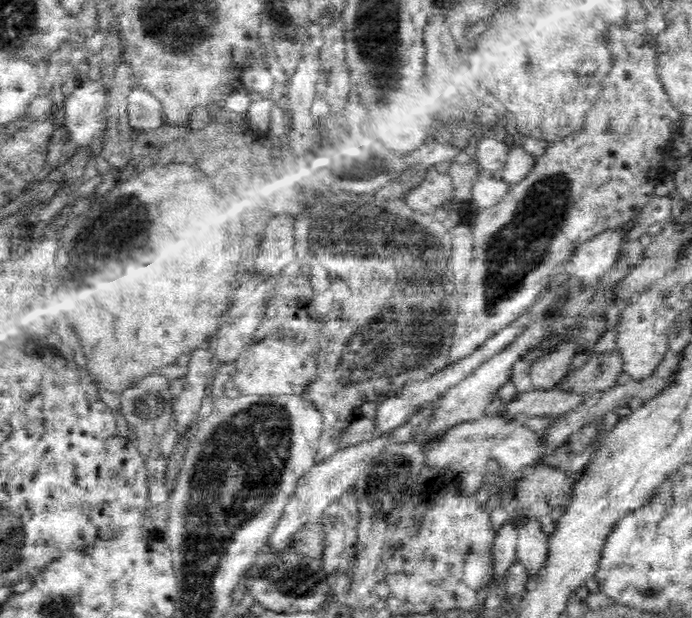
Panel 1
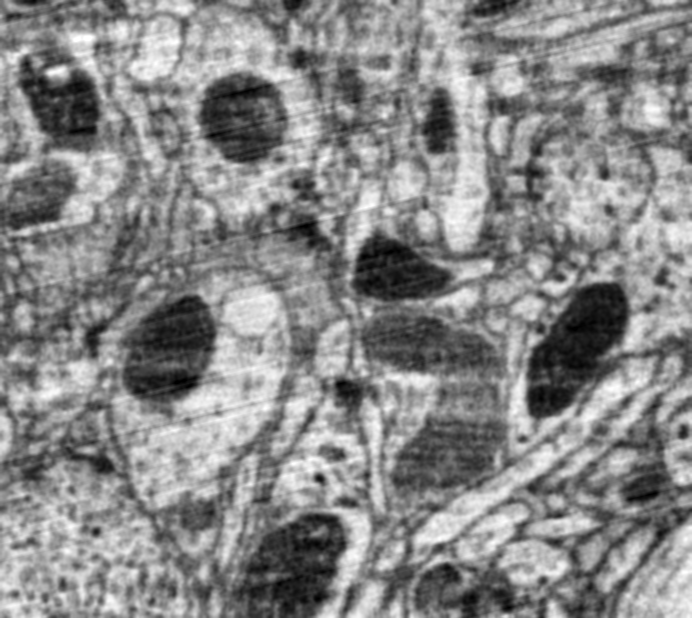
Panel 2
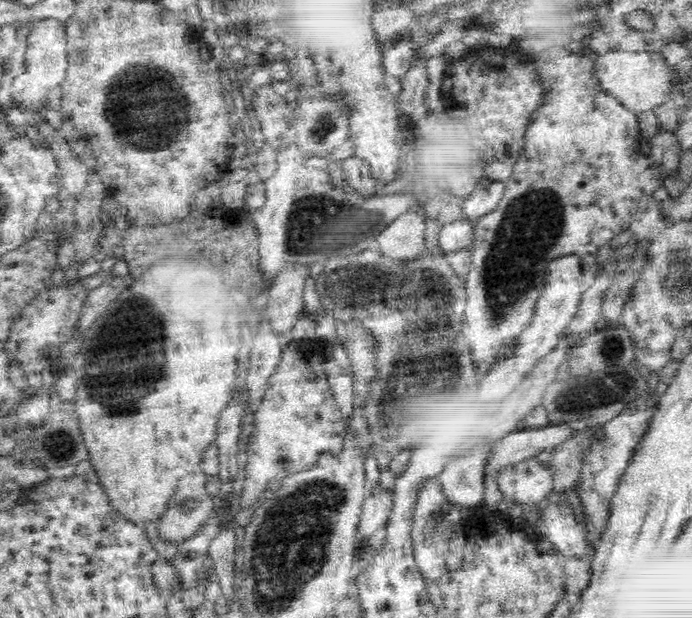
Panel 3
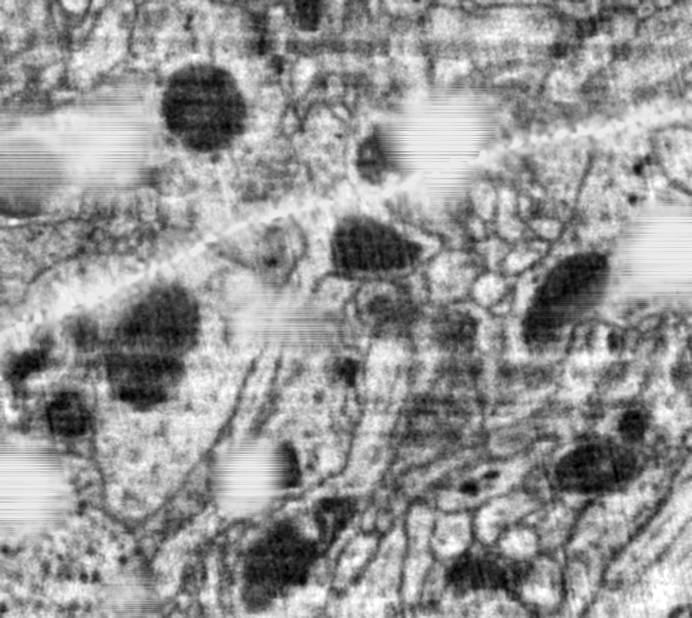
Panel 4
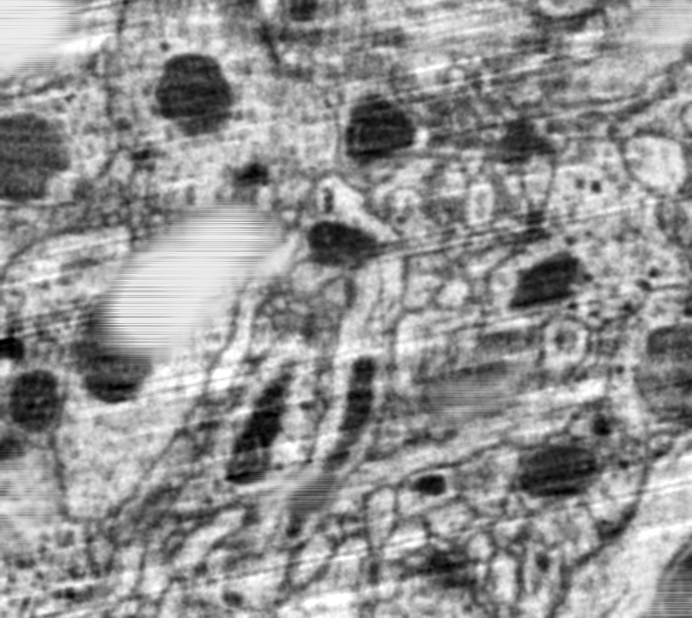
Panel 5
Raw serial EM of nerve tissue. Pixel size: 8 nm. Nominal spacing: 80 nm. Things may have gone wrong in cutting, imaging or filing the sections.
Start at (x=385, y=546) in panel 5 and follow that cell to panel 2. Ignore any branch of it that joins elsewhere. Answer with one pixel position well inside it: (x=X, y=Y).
(x=478, y=548)

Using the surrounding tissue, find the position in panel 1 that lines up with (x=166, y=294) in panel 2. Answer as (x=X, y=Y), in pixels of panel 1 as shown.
(x=102, y=190)

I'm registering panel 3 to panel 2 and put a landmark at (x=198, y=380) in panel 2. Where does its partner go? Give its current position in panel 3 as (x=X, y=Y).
(x=159, y=374)

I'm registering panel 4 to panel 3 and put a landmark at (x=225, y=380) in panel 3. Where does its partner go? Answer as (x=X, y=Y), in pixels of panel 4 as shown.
(x=245, y=386)

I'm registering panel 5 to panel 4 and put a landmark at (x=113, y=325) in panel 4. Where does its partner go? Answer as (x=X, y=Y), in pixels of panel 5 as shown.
(x=84, y=317)

